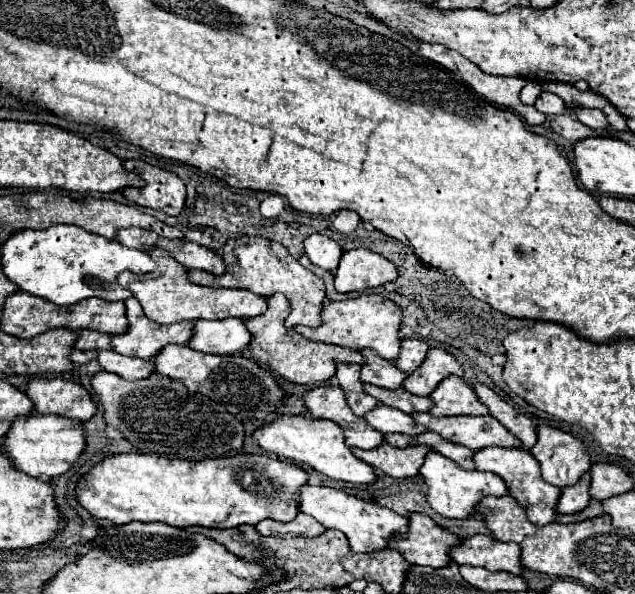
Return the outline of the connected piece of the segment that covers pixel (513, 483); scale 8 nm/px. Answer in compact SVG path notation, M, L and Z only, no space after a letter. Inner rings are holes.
M489 446L489 448L477 450L473 454L473 462L475 462L477 470L489 470L505 480L509 494L523 506L529 522L533 522L537 526L545 526L545 524L555 520L555 504L557 504L557 498L561 494L561 488L551 486L541 478L539 462L531 456L531 452L527 452L523 448Z

